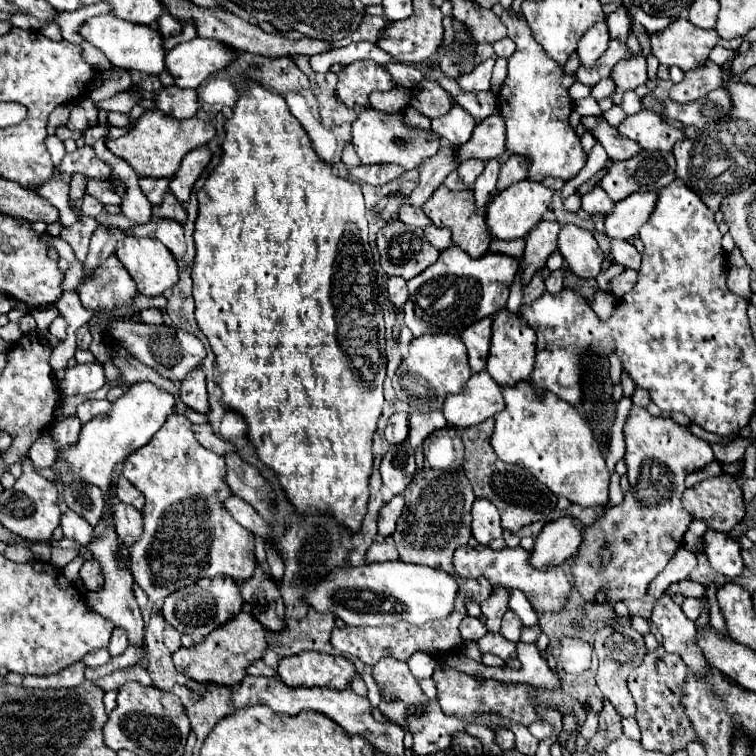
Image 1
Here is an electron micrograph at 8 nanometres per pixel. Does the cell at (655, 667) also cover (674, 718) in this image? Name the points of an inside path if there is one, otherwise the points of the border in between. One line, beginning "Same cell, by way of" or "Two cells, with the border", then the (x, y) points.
Same cell, by way of (652, 695)

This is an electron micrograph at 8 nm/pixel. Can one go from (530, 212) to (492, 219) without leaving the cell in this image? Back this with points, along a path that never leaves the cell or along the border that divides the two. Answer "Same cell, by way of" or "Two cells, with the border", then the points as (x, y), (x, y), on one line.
Same cell, by way of (511, 210)

